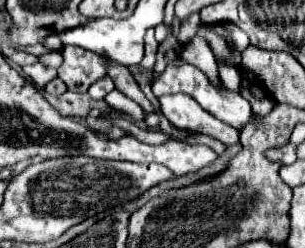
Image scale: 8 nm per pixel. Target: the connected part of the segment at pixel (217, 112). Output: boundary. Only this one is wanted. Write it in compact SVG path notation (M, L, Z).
M181 58L173 60L173 62L165 68L165 72L153 82L153 94L155 94L157 98L159 98L159 96L165 96L165 94L177 94L177 92L191 94L207 112L211 112L215 118L219 118L219 120L223 120L223 122L235 126L237 130L241 130L245 124L249 124L249 120L253 120L253 116L255 116L253 108L249 108L249 102L247 102L243 96L239 96L239 94L235 94L235 92L229 92L229 90L217 90L217 88L207 80L207 76L205 76L201 70L197 70L195 66L183 62Z

